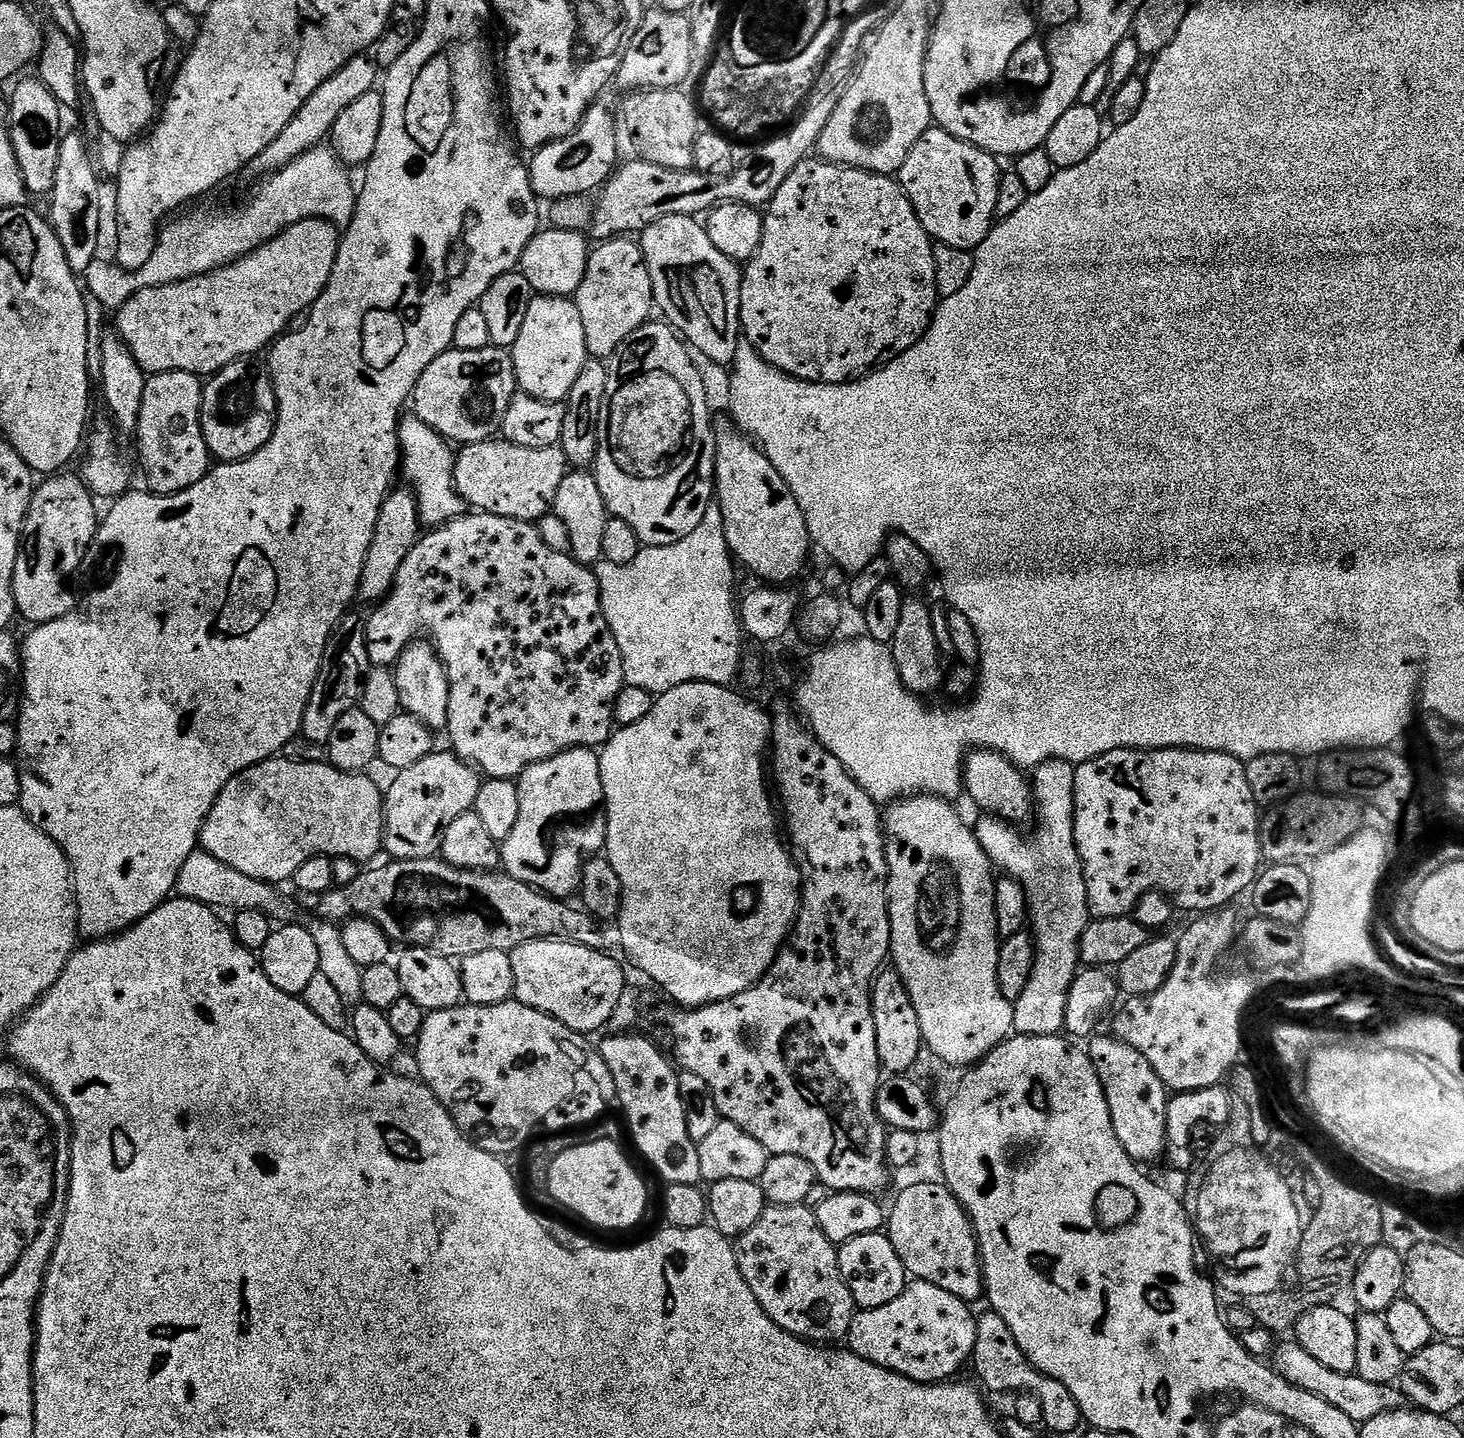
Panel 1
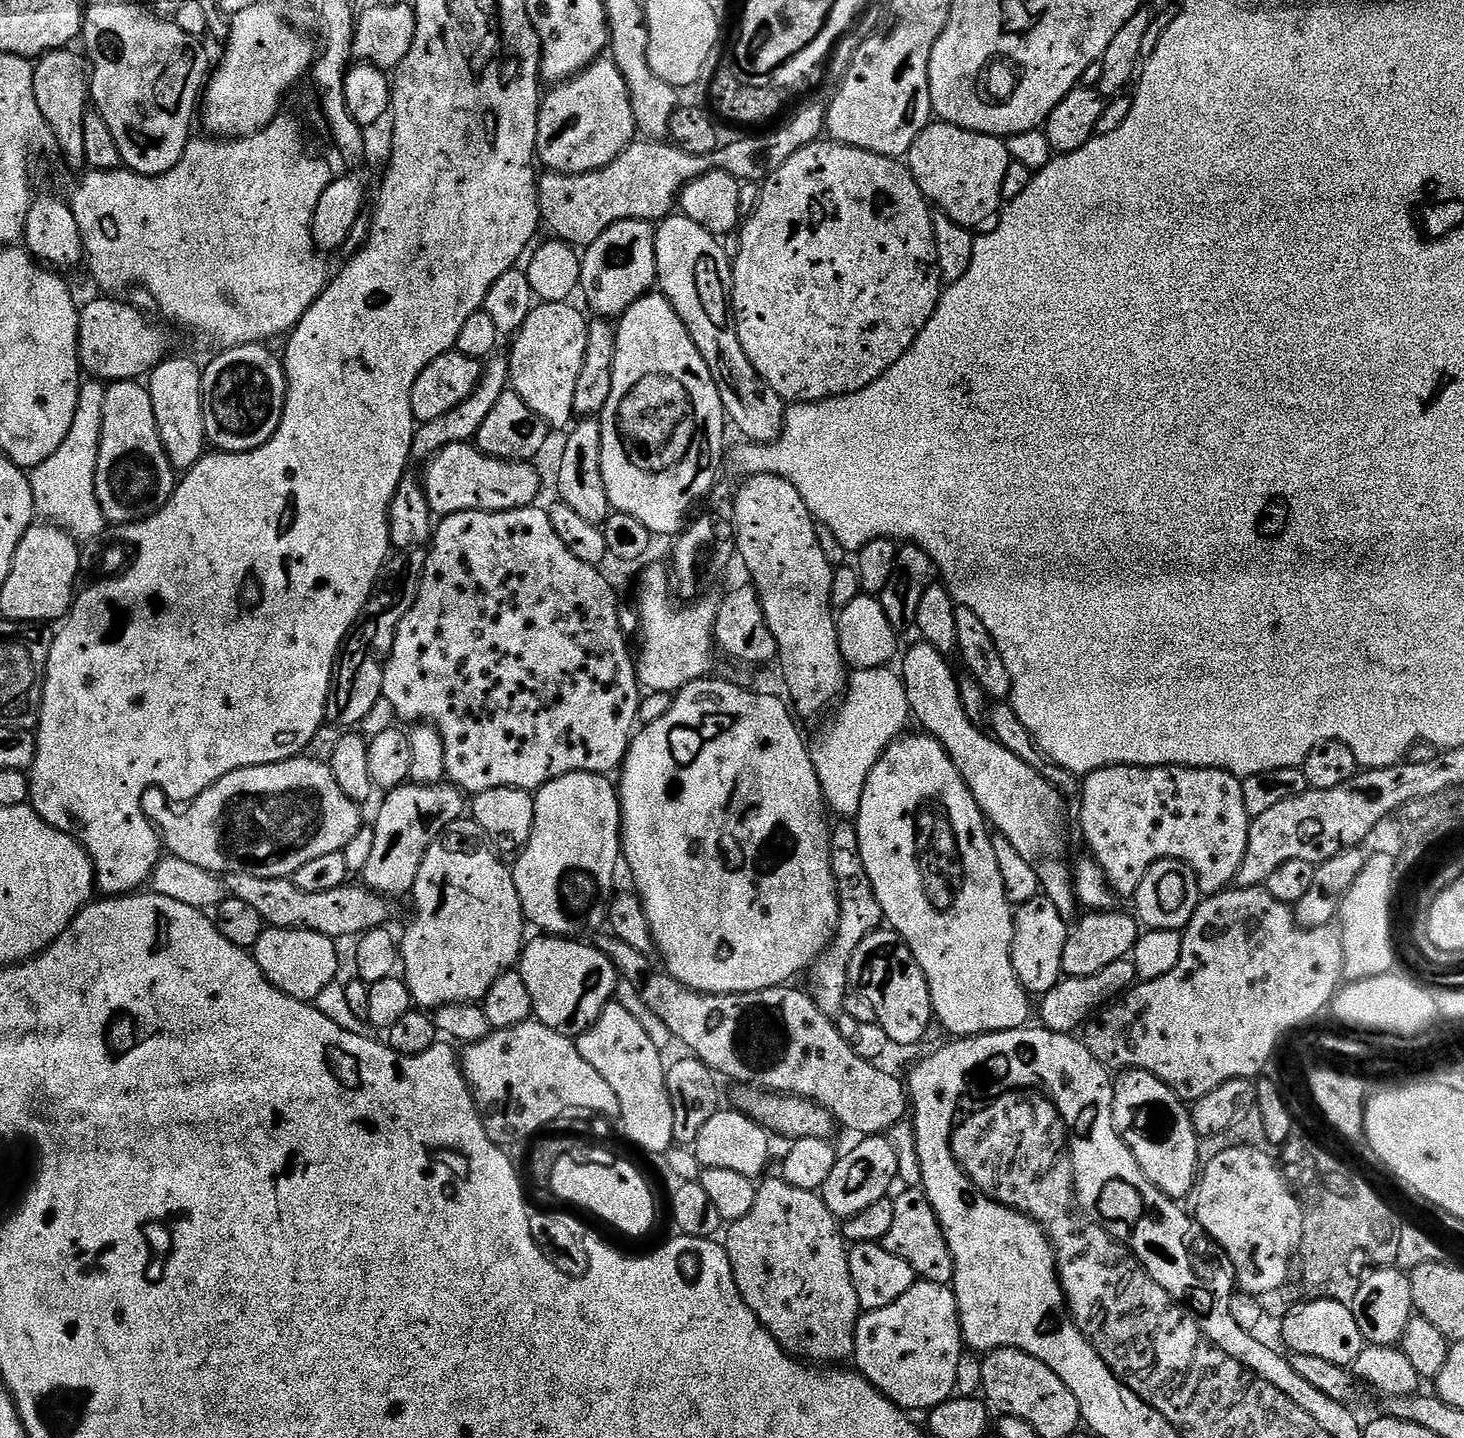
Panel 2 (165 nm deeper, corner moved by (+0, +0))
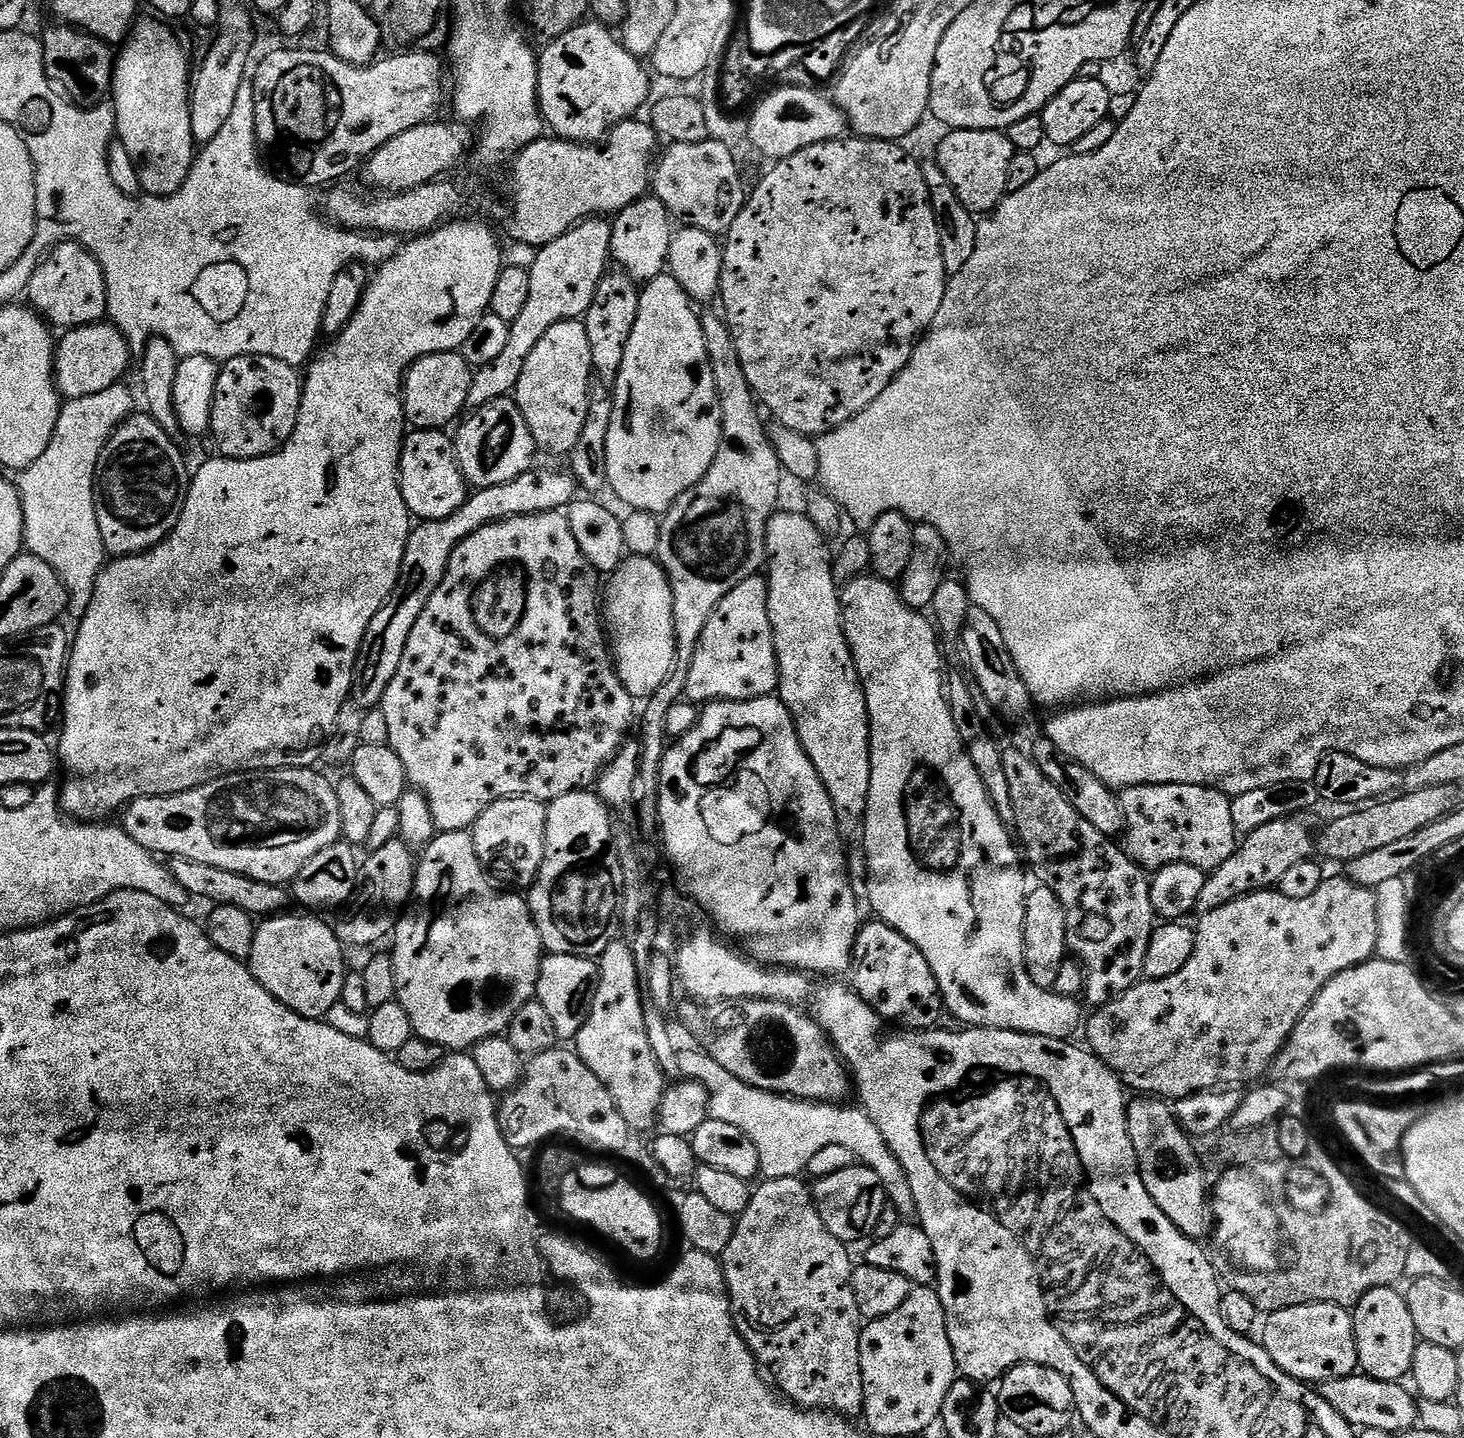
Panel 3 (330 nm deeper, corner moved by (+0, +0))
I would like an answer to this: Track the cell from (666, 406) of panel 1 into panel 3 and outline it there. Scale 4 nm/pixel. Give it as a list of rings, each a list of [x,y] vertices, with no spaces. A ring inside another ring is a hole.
[[[671,274],[655,276],[640,288],[640,301],[638,302],[638,318],[634,318],[634,330],[630,330],[630,342],[626,342],[626,358],[622,358],[622,370],[618,374],[612,401],[614,402],[614,418],[610,418],[610,434],[606,434],[606,474],[608,475],[607,487],[624,504],[629,504],[629,509],[638,512],[655,512],[663,514],[672,507],[686,490],[695,484],[710,470],[714,458],[720,449],[722,438],[722,414],[720,413],[720,399],[714,386],[714,370],[710,370],[710,362],[706,354],[706,338],[702,334],[700,316],[695,312],[694,301],[682,290],[679,282]]]

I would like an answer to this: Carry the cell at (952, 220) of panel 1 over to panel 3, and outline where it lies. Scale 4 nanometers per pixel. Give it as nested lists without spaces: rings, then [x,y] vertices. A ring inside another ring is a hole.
[[[958,128],[947,133],[948,137],[936,148],[934,159],[942,166],[954,194],[973,214],[990,214],[1008,195],[1006,170],[1010,170],[1010,158],[1014,158],[1016,148],[1003,131],[966,130]]]

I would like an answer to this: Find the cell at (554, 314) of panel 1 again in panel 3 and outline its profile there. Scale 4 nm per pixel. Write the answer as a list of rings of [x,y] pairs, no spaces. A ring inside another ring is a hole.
[[[563,320],[558,326],[550,326],[546,334],[530,350],[522,378],[514,393],[516,405],[530,426],[532,437],[541,453],[553,452],[567,457],[582,434],[588,413],[588,394],[594,387],[594,373],[590,358],[590,341],[586,338],[586,326],[580,320]]]

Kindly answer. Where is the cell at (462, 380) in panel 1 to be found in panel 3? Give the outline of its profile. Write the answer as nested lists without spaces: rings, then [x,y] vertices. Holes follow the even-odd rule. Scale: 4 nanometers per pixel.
[[[459,351],[430,354],[416,361],[404,377],[404,419],[413,429],[447,429],[448,423],[468,408],[473,369]]]

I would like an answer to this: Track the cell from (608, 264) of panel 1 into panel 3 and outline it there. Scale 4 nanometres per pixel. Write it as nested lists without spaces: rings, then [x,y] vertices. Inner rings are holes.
[[[655,195],[643,196],[638,202],[615,213],[612,226],[612,255],[621,269],[637,282],[647,282],[655,276],[665,275],[670,254],[670,242],[674,235],[674,217],[662,206]]]

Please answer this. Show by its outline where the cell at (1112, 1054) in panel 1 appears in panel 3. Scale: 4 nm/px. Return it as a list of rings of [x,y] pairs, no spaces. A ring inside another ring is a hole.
[[[1144,1094],[1139,1098],[1140,1100],[1132,1100],[1128,1105],[1128,1133],[1132,1139],[1132,1145],[1136,1151],[1136,1161],[1140,1163],[1140,1177],[1142,1182],[1146,1186],[1146,1190],[1150,1194],[1150,1198],[1154,1198],[1154,1202],[1162,1210],[1162,1214],[1166,1214],[1166,1218],[1170,1218],[1170,1222],[1174,1222],[1174,1226],[1178,1226],[1178,1230],[1182,1230],[1182,1234],[1186,1234],[1192,1240],[1200,1242],[1203,1241],[1203,1236],[1206,1237],[1213,1231],[1214,1217],[1213,1209],[1210,1207],[1210,1188],[1204,1185],[1204,1168],[1200,1165],[1200,1160],[1196,1157],[1196,1148],[1192,1143],[1194,1143],[1193,1137],[1189,1133],[1184,1131],[1184,1125],[1180,1123],[1179,1116],[1176,1115],[1173,1105],[1169,1103],[1167,1099],[1157,1098],[1152,1094]]]

